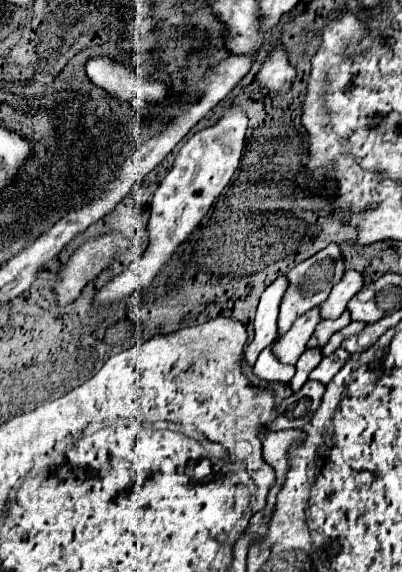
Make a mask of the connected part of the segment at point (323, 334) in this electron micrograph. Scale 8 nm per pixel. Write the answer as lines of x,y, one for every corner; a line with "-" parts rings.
347,311
339,317
339,319
333,319
333,321
321,321
317,327
315,327
315,331
313,331
313,335
311,335
311,339
307,341
307,347
323,347
325,343
327,343
327,339
335,333
335,331
339,331
339,329
343,329
345,325
349,325
351,323
351,317
347,315

